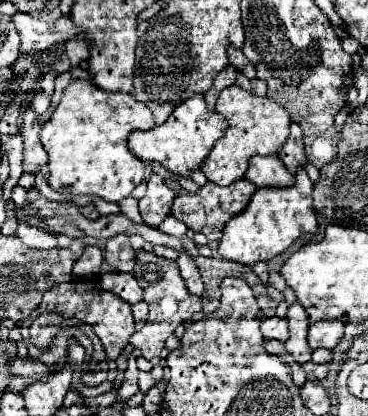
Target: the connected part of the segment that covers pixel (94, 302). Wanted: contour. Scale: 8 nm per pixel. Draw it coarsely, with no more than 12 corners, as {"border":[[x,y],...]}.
{"border":[[71,281],[43,293],[41,313],[95,329],[109,375],[81,397],[111,391],[115,361],[135,333],[131,305],[99,281]]}

